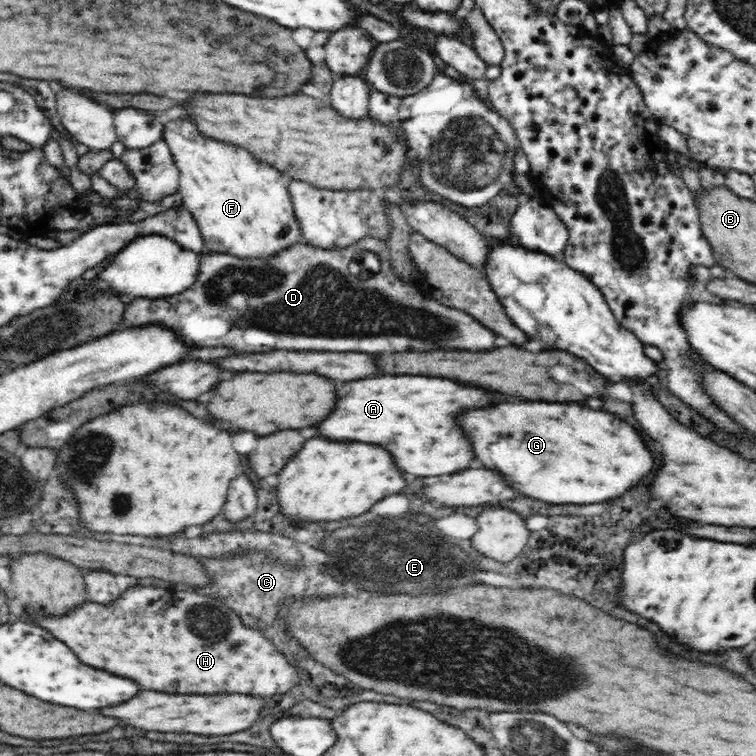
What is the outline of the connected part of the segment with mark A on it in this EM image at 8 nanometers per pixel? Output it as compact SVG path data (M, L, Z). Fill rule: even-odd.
M382 376L344 382L336 388L338 402L328 418L314 430L334 442L368 442L390 450L396 466L414 476L442 476L466 468L480 468L470 462L470 446L454 430L454 410L490 402L484 390L430 376Z

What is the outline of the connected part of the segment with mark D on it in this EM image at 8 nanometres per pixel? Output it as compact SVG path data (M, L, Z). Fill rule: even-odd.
M366 237L362 241L355 242L353 245L338 250L318 249L315 246L307 243L297 243L290 249L279 253L272 260L246 260L235 258L224 253L205 253L201 256L201 272L198 273L196 284L192 285L180 294L166 297L163 299L147 299L142 297L130 298L126 301L126 306L123 312L123 321L126 326L148 326L148 324L161 324L163 328L170 329L186 346L226 346L226 348L234 348L234 350L244 350L244 352L268 352L268 350L322 350L322 352L330 352L330 350L338 350L338 352L346 352L346 350L356 350L356 352L390 352L390 350L490 350L494 346L494 334L490 329L487 329L481 322L478 322L471 314L467 312L440 304L436 299L421 295L418 288L412 283L406 283L398 276L391 266L392 253L389 252L386 241L380 241L378 238ZM356 251L368 251L375 254L380 259L380 270L369 276L368 278L356 279L356 276L350 273L349 264L352 262ZM234 324L238 324L242 330L230 330Z

